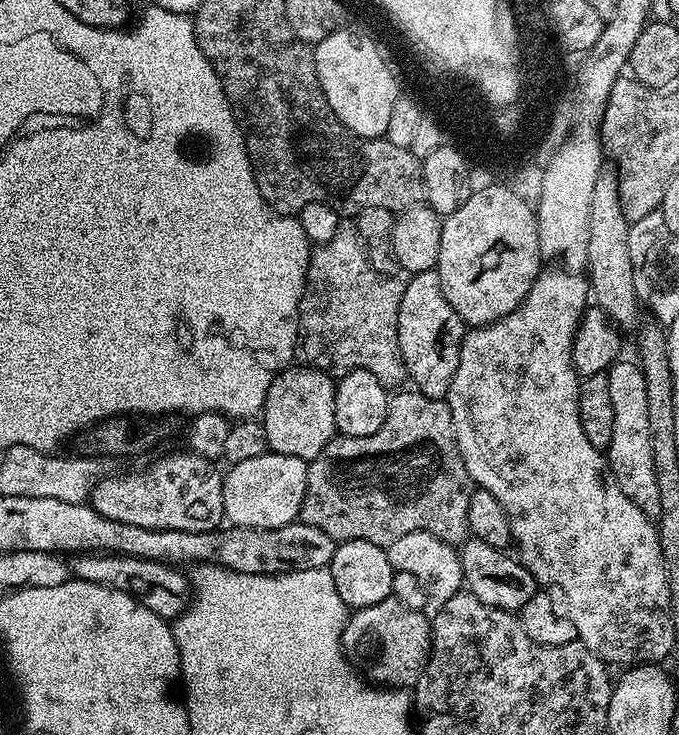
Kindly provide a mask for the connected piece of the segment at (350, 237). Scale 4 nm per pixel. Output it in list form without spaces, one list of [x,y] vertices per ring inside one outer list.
[[[341,223],[330,242],[317,244],[308,258],[304,296],[300,300],[298,356],[307,367],[329,374],[353,372],[356,368],[374,374],[385,386],[405,383],[404,359],[398,342],[398,306],[402,302],[405,281],[399,275],[383,276],[368,264],[360,235],[351,223]]]

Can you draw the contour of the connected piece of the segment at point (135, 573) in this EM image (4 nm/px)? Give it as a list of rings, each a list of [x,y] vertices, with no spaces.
[[[82,552],[71,557],[70,572],[77,580],[98,582],[130,594],[139,604],[146,606],[146,610],[154,610],[154,614],[169,622],[184,613],[190,604],[189,577],[185,574],[183,576],[179,567],[160,564],[157,560],[102,552]]]

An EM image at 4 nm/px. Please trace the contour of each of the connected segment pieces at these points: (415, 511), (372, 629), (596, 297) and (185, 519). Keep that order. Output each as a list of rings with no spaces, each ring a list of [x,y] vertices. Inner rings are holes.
[[[409,390],[409,392],[400,392],[397,396],[395,393],[395,395],[389,399],[386,418],[374,435],[337,435],[324,447],[322,454],[318,454],[312,459],[308,466],[306,494],[304,495],[302,506],[300,507],[299,519],[310,526],[318,526],[318,530],[330,534],[333,540],[337,542],[341,540],[369,540],[375,544],[387,546],[398,542],[398,538],[402,538],[402,534],[429,532],[438,538],[442,538],[442,542],[459,546],[463,544],[465,540],[469,539],[470,536],[468,531],[468,511],[470,510],[470,494],[472,493],[473,487],[474,485],[470,474],[462,462],[462,454],[456,445],[456,435],[454,434],[454,426],[452,425],[452,411],[450,410],[447,399],[435,400],[434,398],[426,398],[418,391]]]
[[[394,598],[357,608],[344,624],[342,651],[357,669],[368,671],[367,679],[373,685],[403,689],[420,679],[432,652],[432,622],[424,615],[421,610],[402,606],[402,602]]]
[[[612,170],[601,171],[598,182],[594,182],[594,195],[590,197],[590,238],[586,279],[595,307],[602,309],[608,319],[624,334],[628,334],[628,331],[631,333],[637,327],[642,312],[642,305],[634,288],[634,271],[627,246],[629,225],[630,222],[622,210],[617,173]]]
[[[183,450],[184,452],[172,452],[169,456],[164,456],[161,460],[153,462],[149,468],[144,468],[141,472],[128,472],[125,476],[119,474],[113,475],[111,478],[101,480],[91,492],[90,503],[92,509],[98,514],[102,514],[102,518],[110,518],[114,522],[122,522],[130,526],[142,526],[150,530],[182,530],[183,532],[216,532],[217,529],[225,523],[224,503],[222,502],[222,479],[221,469],[216,469],[217,465],[206,457],[200,456],[198,453],[191,450]]]

